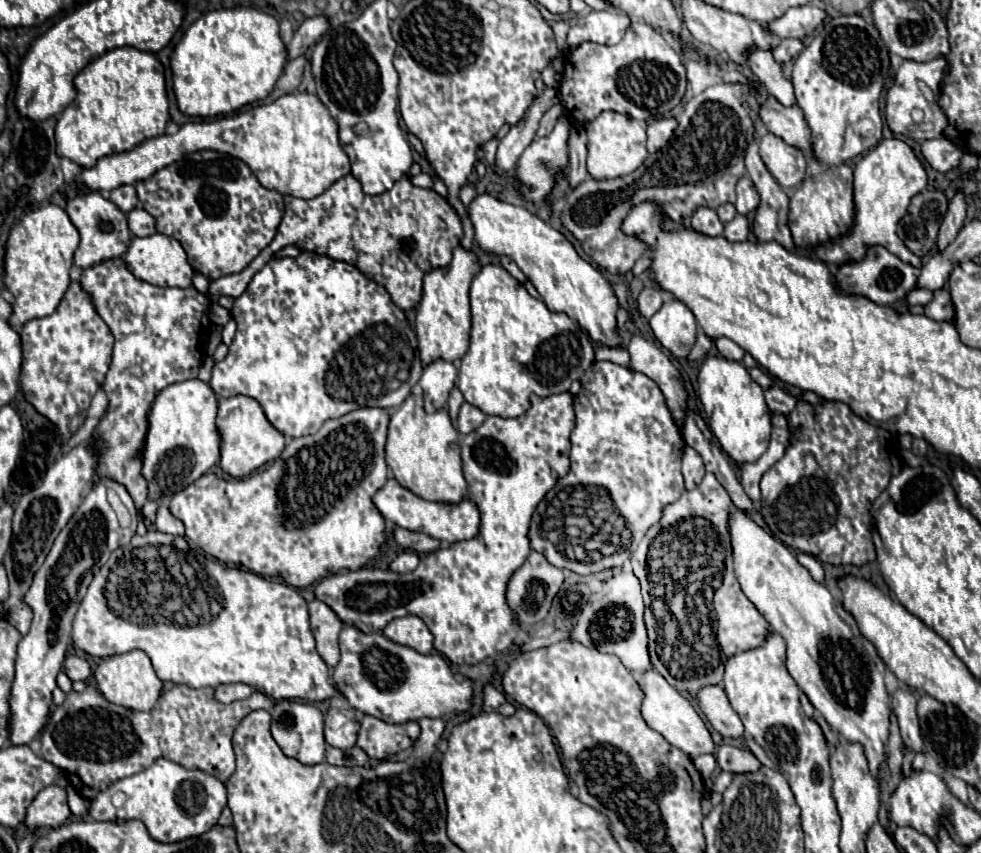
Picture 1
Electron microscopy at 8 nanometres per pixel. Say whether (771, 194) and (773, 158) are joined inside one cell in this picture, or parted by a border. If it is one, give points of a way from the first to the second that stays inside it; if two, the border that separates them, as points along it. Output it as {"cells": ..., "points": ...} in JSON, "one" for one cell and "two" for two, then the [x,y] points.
{"cells":"two","points":[[759,136],[759,153],[766,168],[776,178],[778,184],[788,191]]}

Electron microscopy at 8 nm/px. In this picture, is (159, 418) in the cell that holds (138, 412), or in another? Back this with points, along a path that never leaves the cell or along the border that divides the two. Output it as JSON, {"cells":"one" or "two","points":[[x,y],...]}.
{"cells":"two","points":[[141,470],[141,451],[144,451],[145,435],[148,435],[149,430],[148,414],[156,396],[164,388],[170,386],[170,384],[196,378]]}

